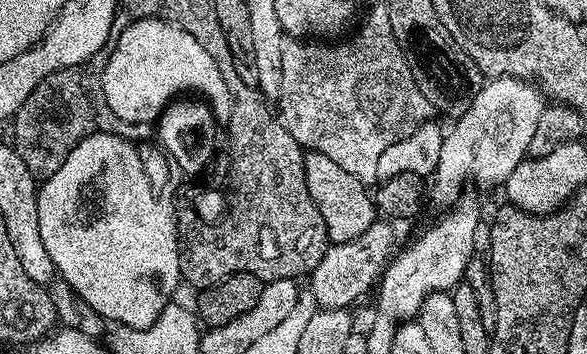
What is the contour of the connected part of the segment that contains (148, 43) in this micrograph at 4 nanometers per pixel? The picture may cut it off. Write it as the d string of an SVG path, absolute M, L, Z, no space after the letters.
M142 17L132 20L123 30L118 30L109 52L107 62L103 65L101 76L101 96L106 112L111 112L119 121L127 125L147 125L158 122L163 110L180 95L198 95L210 106L211 112L220 122L231 120L231 96L229 87L225 87L225 78L213 63L213 58L189 31L171 21L160 21L157 17Z

